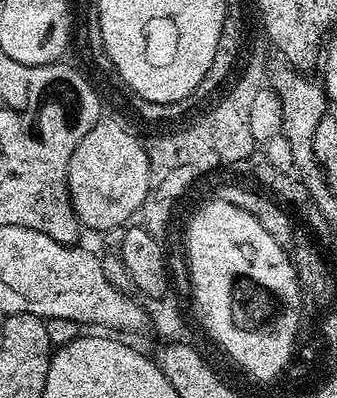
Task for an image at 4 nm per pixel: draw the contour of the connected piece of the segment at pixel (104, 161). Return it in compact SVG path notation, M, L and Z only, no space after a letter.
M105 115L78 142L74 154L70 154L68 167L68 193L77 218L85 229L93 228L97 234L103 234L112 228L124 228L132 215L139 213L144 207L146 190L150 186L152 163L148 161L148 150L145 141L139 140L126 125L114 117Z

